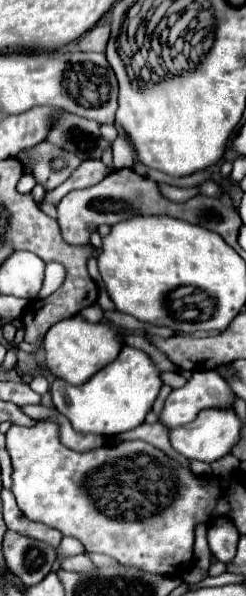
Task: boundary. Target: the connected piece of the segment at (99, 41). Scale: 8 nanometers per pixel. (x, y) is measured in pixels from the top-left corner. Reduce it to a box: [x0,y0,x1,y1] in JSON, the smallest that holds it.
[77,23,111,51]

